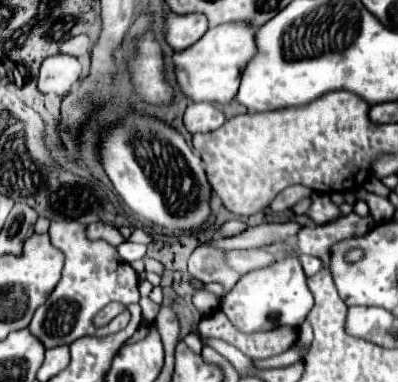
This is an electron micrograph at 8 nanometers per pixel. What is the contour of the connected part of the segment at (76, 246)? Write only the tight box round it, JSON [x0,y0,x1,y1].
[30,220,140,348]

